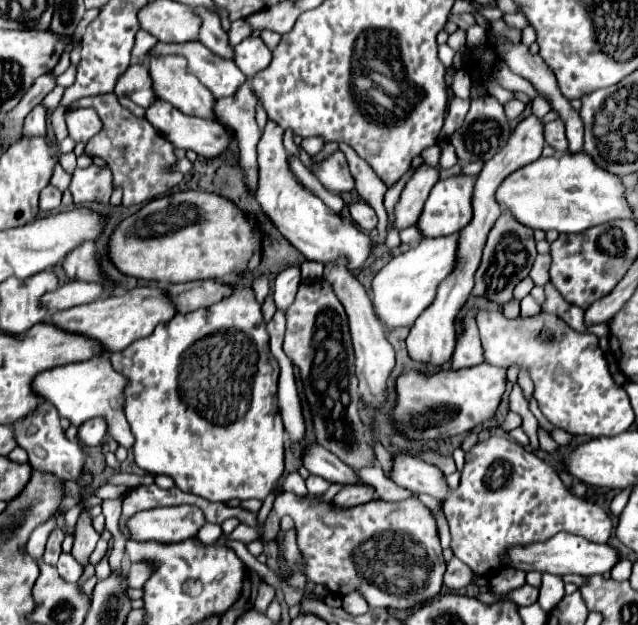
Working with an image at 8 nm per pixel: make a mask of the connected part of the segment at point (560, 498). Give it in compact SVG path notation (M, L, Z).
M503 436L479 440L467 452L461 482L443 502L443 512L451 528L453 554L474 573L487 578L503 569L500 558L513 546L545 542L557 532L607 542L613 528L601 506L571 494L549 464Z

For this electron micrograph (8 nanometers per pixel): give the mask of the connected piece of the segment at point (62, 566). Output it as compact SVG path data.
M61 554L59 556L59 562L57 562L57 570L61 574L61 578L65 578L67 582L77 582L83 574L83 564L77 562L73 558L73 554Z

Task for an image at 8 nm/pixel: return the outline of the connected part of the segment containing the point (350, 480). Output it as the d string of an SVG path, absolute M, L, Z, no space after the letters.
M305 444L301 460L311 474L317 474L333 484L359 484L355 476L357 472L353 472L353 468L345 466L335 454L329 454L329 450L319 444Z

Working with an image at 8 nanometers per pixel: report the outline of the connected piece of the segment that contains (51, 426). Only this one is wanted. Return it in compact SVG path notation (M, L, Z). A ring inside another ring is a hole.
M39 402L33 412L29 412L25 418L17 420L13 424L13 432L15 432L17 446L27 450L31 468L53 472L63 480L73 480L73 478L77 478L77 474L81 474L81 466L85 466L87 454L77 442L69 442L65 438L65 432L59 426L59 414L57 414L55 406L49 406L49 402Z

